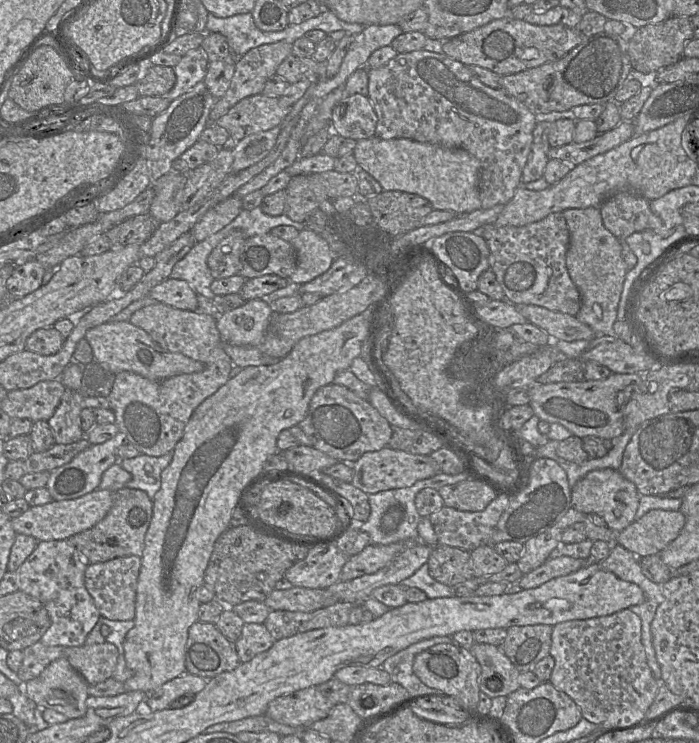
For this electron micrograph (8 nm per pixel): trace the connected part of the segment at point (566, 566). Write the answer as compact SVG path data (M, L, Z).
M561 555L554 559L547 559L545 563L538 568L528 574L524 574L517 582L516 587L523 590L536 588L551 579L574 573L592 563L599 562L601 561L595 561L591 556L587 559L578 559Z

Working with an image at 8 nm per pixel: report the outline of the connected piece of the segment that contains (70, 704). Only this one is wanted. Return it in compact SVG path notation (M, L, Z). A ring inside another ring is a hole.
M65 658L47 665L36 677L23 684L23 691L36 706L55 710L68 719L80 718L87 711L89 684Z

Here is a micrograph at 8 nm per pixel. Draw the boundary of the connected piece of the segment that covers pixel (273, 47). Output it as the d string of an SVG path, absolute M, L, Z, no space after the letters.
M276 42L252 48L239 57L236 61L234 74L227 91L222 98L216 100L209 113L209 123L215 122L221 116L225 115L240 100L249 96L262 94L267 81L276 74L281 62L290 54L292 54L292 44Z

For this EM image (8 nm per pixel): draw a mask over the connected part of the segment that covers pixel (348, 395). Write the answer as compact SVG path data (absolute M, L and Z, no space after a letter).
M332 383L316 391L299 426L315 449L348 464L354 463L366 452L386 447L394 429L368 400L360 398L345 386Z

